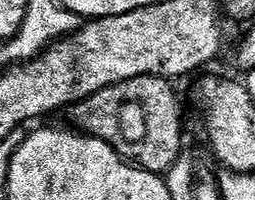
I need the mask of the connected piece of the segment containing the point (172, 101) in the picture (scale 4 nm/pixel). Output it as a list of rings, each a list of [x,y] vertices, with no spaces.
[[[141,75],[140,77],[132,77],[128,81],[120,81],[116,85],[108,85],[104,89],[97,91],[95,95],[89,95],[87,99],[82,99],[80,102],[73,104],[72,112],[74,111],[74,123],[73,126],[77,128],[79,132],[94,135],[100,141],[109,143],[111,149],[117,153],[121,159],[125,159],[127,163],[132,167],[140,167],[144,171],[150,171],[153,175],[165,176],[169,171],[170,166],[177,161],[177,159],[183,158],[184,151],[182,151],[182,107],[178,104],[178,95],[174,92],[175,84],[168,79],[161,79],[159,75]]]

